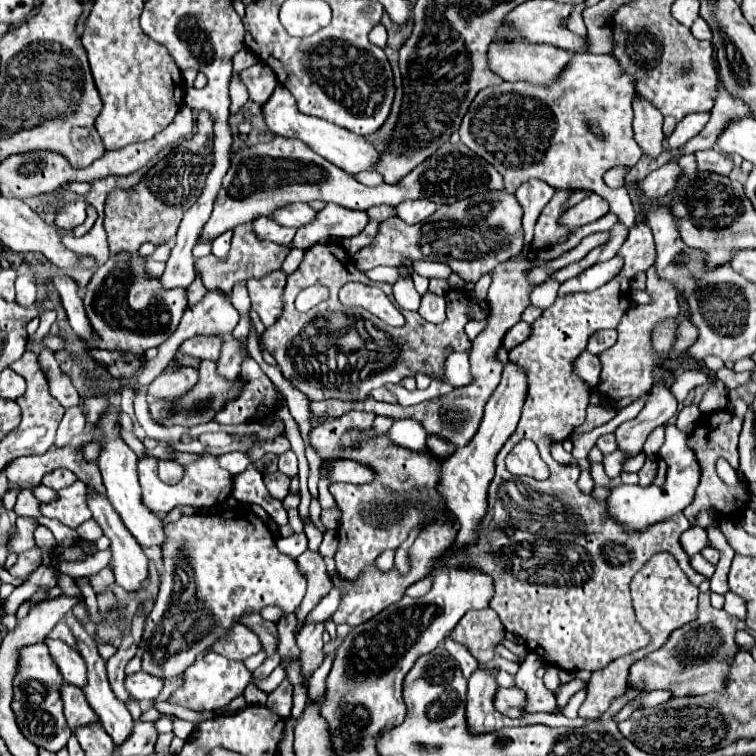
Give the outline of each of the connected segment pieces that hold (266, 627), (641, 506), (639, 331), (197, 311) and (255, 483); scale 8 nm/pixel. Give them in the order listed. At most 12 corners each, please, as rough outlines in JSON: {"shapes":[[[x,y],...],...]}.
{"shapes":[[[258,613],[240,623],[254,629],[268,655],[278,653],[278,625]],[[668,423],[650,487],[614,487],[608,517],[642,531],[682,513],[702,469]],[[646,271],[650,303],[628,311],[598,353],[598,395],[652,387],[656,321],[678,315],[672,283]],[[220,289],[184,311],[158,357],[126,381],[96,383],[94,393],[150,385],[194,335],[228,335],[240,319]],[[248,465],[234,477],[240,503],[262,505],[278,525],[288,525],[282,503],[268,493],[262,473]]]}

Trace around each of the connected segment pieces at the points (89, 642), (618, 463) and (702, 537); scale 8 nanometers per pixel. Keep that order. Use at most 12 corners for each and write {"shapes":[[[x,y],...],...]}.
{"shapes":[[[72,613],[66,619],[86,663],[86,701],[116,745],[132,717],[108,685],[96,641]],[[614,451],[604,457],[604,471],[610,479],[622,471],[624,455]],[[702,527],[684,531],[680,543],[692,557],[710,545]]]}

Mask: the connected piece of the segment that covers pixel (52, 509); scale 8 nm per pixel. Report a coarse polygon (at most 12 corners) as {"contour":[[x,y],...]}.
{"contour":[[84,483],[60,489],[56,501],[42,505],[74,529],[92,517],[84,501]]}

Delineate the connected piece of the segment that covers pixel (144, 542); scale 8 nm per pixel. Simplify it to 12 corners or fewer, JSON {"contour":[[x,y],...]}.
{"contour":[[120,409],[100,415],[106,497],[146,549],[164,543],[164,523],[140,505],[134,451],[120,437]]}

